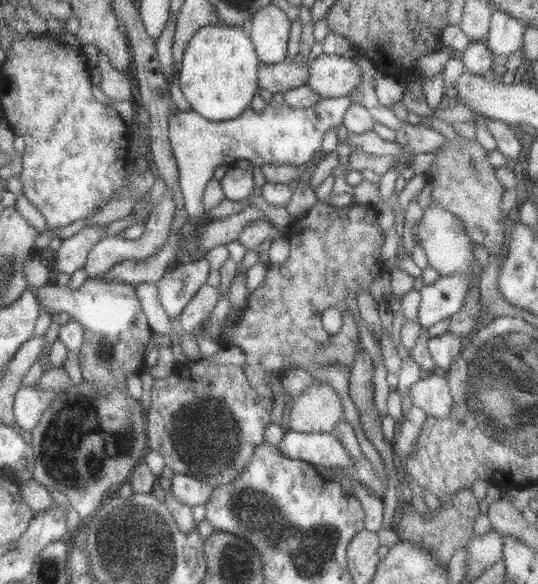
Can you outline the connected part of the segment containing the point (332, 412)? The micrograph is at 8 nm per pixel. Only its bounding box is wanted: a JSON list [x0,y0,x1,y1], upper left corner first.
[289,385,346,436]

